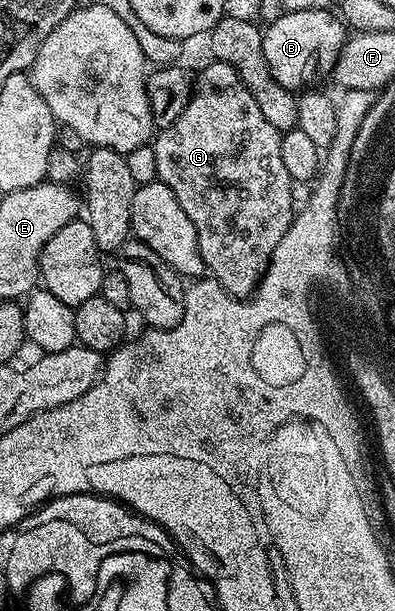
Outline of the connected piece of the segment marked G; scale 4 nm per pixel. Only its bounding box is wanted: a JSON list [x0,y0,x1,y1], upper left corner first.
[153,60,294,298]

